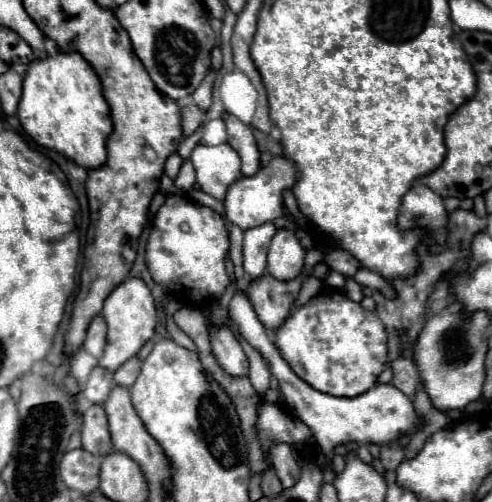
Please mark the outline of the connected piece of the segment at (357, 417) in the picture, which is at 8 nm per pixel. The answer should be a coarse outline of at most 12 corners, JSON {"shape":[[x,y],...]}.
{"shape":[[245,292],[229,318],[261,352],[293,414],[327,458],[341,442],[385,446],[417,432],[393,384],[353,398],[319,392],[291,370]]}

